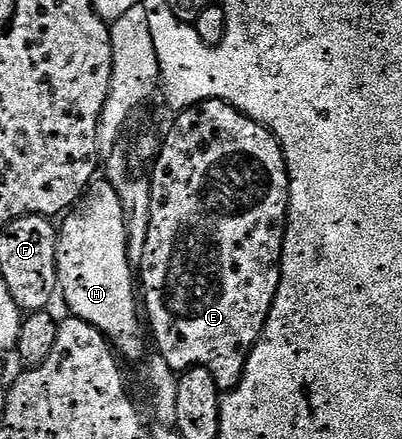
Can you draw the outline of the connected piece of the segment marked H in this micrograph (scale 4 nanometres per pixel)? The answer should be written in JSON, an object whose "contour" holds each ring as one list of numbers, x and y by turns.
{"contour":[[106,181,92,182,83,198,71,208,69,214,58,224,57,257,55,268,59,271,58,290,61,299,67,302,67,307,76,319,83,319,93,325,107,338,108,344,124,360,139,359,149,343,143,340,145,323,141,318,141,299,137,294,137,275,133,270,130,255,127,252,127,225,123,215,121,197,117,189]]}

